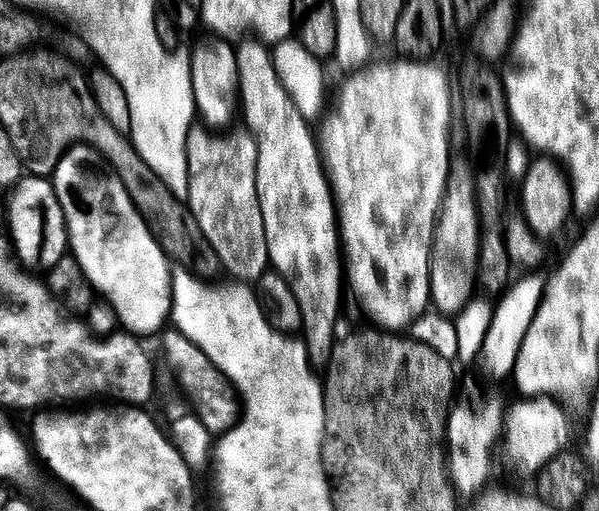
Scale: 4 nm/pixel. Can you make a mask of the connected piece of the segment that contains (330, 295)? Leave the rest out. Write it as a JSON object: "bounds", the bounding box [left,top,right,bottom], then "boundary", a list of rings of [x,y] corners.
{"bounds":[234,41,342,361],"boundary":[[[260,41],[254,43],[244,43],[236,51],[234,62],[237,65],[237,73],[239,75],[238,103],[242,108],[244,106],[244,123],[253,139],[256,140],[256,148],[258,149],[258,157],[256,158],[256,188],[258,189],[258,205],[262,209],[262,225],[266,229],[266,249],[268,250],[268,262],[271,270],[278,274],[288,283],[288,287],[292,290],[293,297],[297,303],[297,307],[301,313],[302,342],[308,350],[309,360],[327,361],[332,355],[332,350],[338,338],[336,332],[336,322],[340,319],[340,283],[342,287],[342,257],[340,254],[340,242],[338,232],[338,219],[336,216],[335,204],[331,194],[331,188],[326,176],[326,167],[322,162],[322,151],[318,146],[317,140],[312,140],[312,133],[308,129],[310,127],[309,120],[300,115],[298,109],[293,105],[291,99],[284,91],[283,85],[280,83],[277,73],[272,64],[272,56],[269,48]]]}

